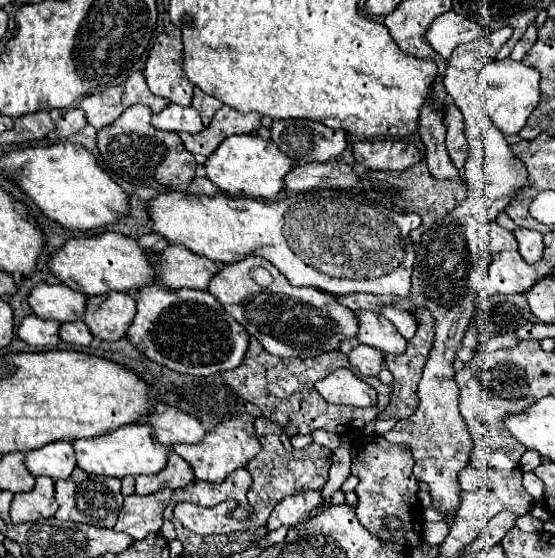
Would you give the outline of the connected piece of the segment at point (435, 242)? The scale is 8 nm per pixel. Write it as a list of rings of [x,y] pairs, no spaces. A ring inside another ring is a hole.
[[[511,26],[493,30],[491,34],[475,42],[455,48],[447,62],[443,84],[453,104],[465,118],[469,158],[463,168],[463,180],[469,186],[469,196],[451,214],[439,220],[439,224],[431,226],[423,234],[421,244],[417,246],[409,296],[401,298],[385,294],[349,294],[337,298],[345,308],[371,312],[381,312],[383,304],[391,304],[411,312],[415,306],[425,306],[435,318],[435,346],[419,380],[421,402],[415,414],[411,414],[407,420],[399,420],[395,428],[385,432],[383,436],[393,444],[411,448],[415,458],[413,474],[417,480],[429,484],[431,498],[445,516],[459,506],[461,488],[457,484],[457,472],[469,464],[469,454],[473,448],[473,440],[467,432],[465,420],[459,414],[459,388],[455,384],[455,372],[451,364],[455,360],[455,352],[461,348],[463,332],[473,316],[473,302],[477,296],[481,296],[481,282],[487,278],[487,270],[491,266],[487,224],[495,220],[497,214],[503,212],[511,204],[511,200],[515,200],[519,188],[527,184],[527,168],[519,160],[519,156],[511,152],[505,136],[519,134],[519,130],[525,126],[525,120],[539,102],[539,72],[535,68],[529,68],[523,62],[515,62],[511,58],[493,60],[499,48],[511,38],[511,34]],[[479,99],[487,102],[487,114]]]

